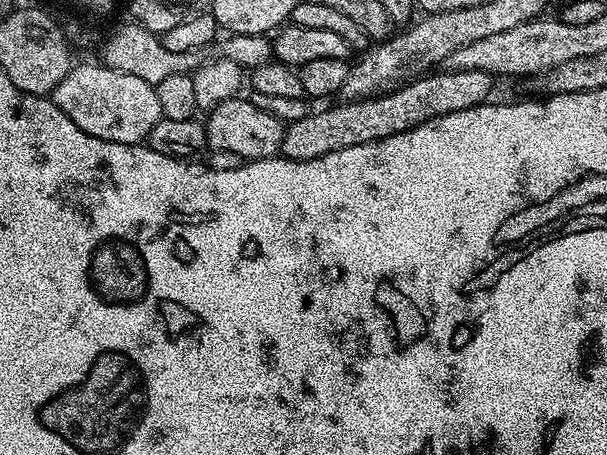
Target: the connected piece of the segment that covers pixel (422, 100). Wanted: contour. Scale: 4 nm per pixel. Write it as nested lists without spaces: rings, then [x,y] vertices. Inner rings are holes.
[[[433,70],[367,100],[340,102],[337,108],[324,108],[321,112],[298,117],[292,125],[289,123],[285,127],[279,155],[285,160],[310,162],[314,158],[334,154],[334,150],[346,150],[346,146],[378,142],[382,138],[408,132],[442,114],[470,110],[485,103],[491,97],[488,95],[492,92],[492,84],[493,77],[482,70]]]

